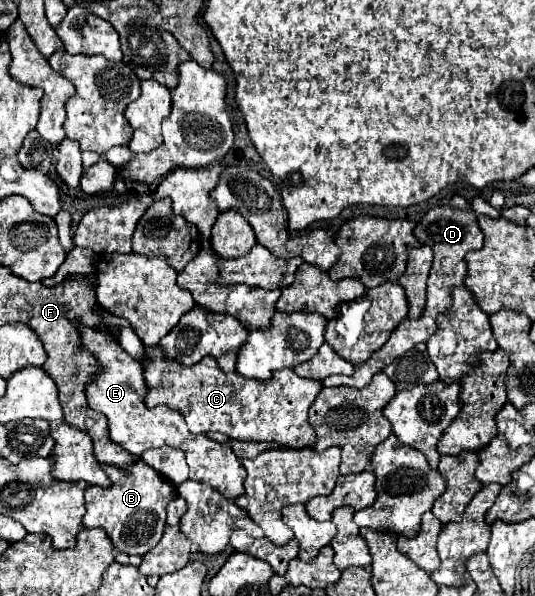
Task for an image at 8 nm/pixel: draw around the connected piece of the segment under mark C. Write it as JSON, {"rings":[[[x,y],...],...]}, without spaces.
{"rings":[[[145,345],[145,351],[149,353],[149,365],[143,365],[143,377],[147,385],[145,405],[147,407],[169,405],[175,411],[185,411],[187,413],[185,419],[191,433],[219,431],[239,441],[273,441],[293,449],[311,447],[313,441],[317,441],[315,429],[313,425],[309,425],[309,407],[313,405],[317,393],[323,387],[321,381],[305,381],[303,377],[297,377],[293,369],[279,369],[273,373],[269,381],[257,381],[257,379],[247,379],[237,371],[225,375],[217,365],[217,361],[213,361],[213,357],[203,357],[193,367],[185,367],[179,361],[171,361],[169,357],[165,357],[165,351],[159,345],[153,347]]]}

